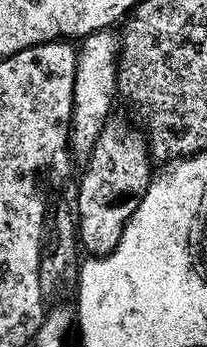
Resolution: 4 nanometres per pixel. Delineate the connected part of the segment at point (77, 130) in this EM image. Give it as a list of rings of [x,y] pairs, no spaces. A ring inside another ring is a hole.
[[[105,28],[81,37],[77,45],[76,82],[72,90],[72,118],[70,119],[70,151],[79,161],[90,159],[97,136],[106,121],[111,119],[118,91],[118,46],[120,40],[111,29]]]

